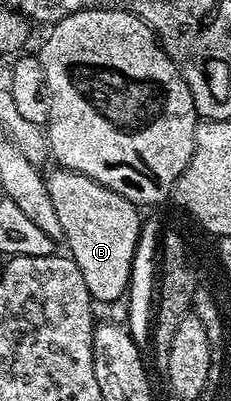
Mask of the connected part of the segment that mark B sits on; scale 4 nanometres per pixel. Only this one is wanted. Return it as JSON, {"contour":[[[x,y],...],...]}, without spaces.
{"contour":[[[56,167],[54,171],[48,171],[45,176],[49,198],[53,198],[57,222],[61,222],[62,239],[67,240],[66,251],[77,270],[81,270],[92,301],[103,304],[124,299],[128,295],[134,251],[137,250],[140,209],[93,178],[70,172],[68,168]]]}

